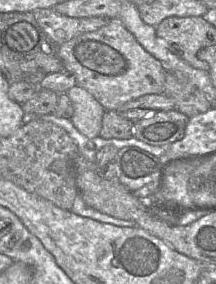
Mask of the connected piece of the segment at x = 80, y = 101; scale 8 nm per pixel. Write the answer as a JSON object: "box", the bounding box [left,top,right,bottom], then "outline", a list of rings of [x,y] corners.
{"box":[67,85,104,139],"outline":[[[75,85],[67,92],[74,106],[71,121],[77,130],[89,139],[100,136],[104,107],[86,89]]]}

